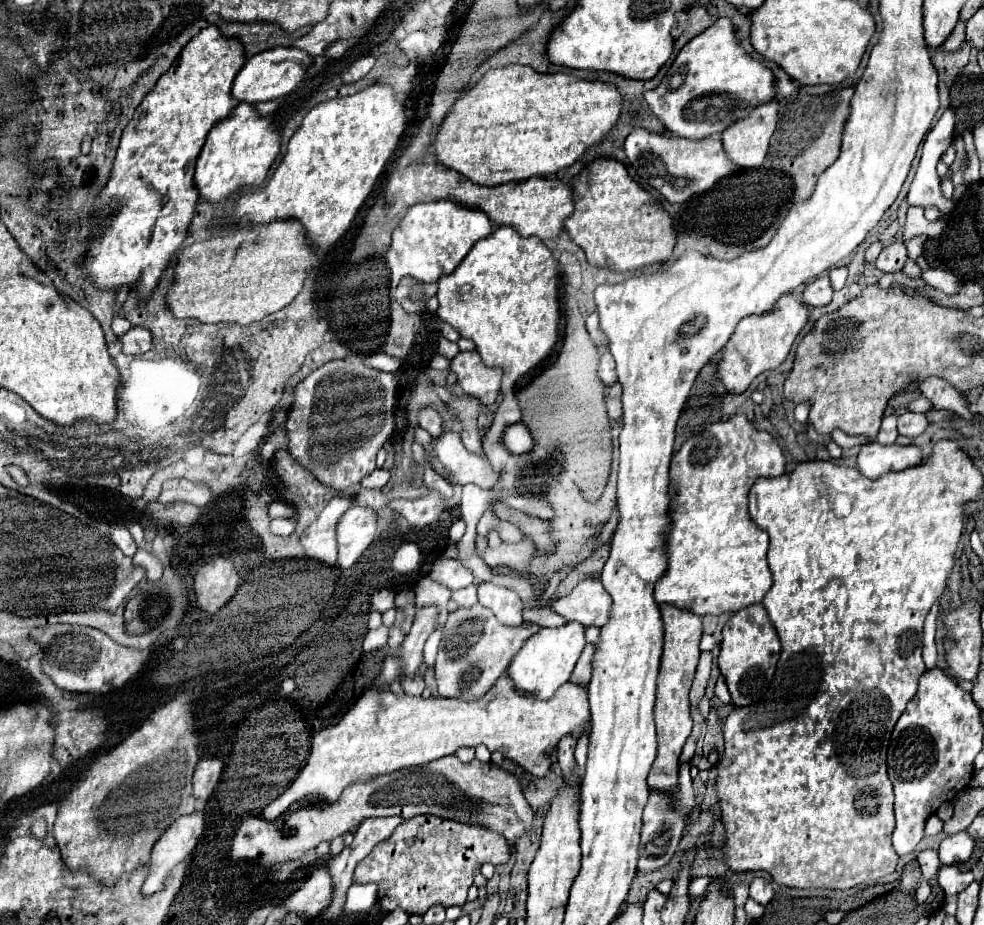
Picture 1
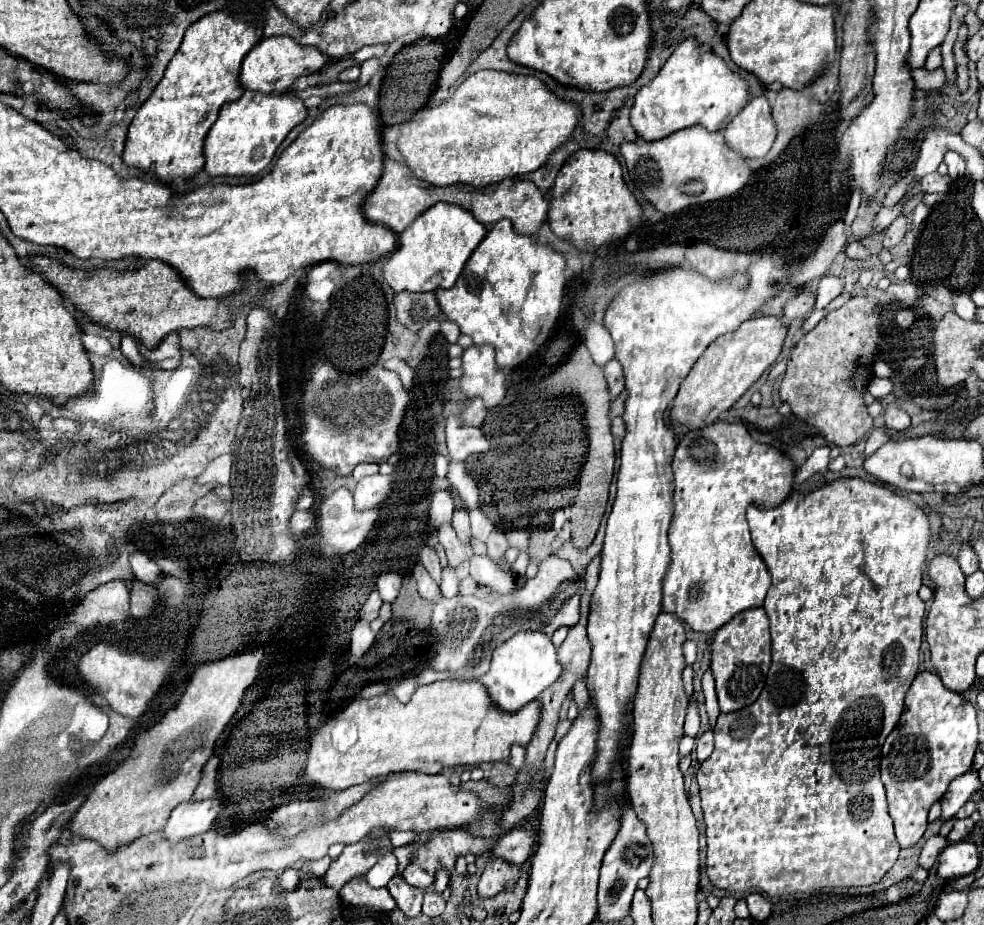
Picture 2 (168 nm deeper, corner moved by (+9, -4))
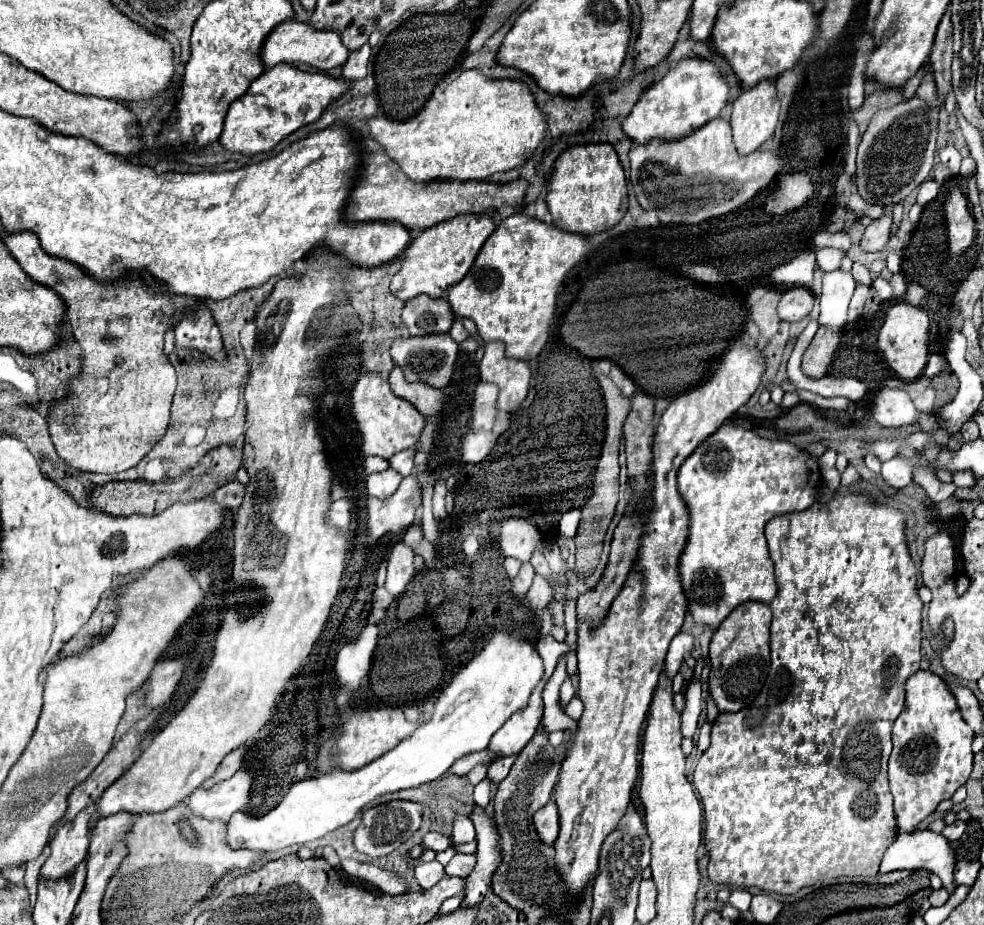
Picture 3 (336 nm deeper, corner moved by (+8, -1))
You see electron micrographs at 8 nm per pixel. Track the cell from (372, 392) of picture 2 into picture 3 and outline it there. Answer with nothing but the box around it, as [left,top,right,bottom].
[351,373,425,459]

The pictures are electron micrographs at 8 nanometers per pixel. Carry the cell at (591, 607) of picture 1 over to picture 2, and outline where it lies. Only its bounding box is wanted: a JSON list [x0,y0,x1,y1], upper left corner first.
[428,556,584,680]

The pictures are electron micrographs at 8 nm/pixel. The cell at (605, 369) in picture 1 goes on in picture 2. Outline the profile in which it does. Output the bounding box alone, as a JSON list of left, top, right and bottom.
[604,360,624,398]

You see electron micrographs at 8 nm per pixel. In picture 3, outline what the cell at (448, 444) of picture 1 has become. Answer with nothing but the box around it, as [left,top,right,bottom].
[471,383,497,431]

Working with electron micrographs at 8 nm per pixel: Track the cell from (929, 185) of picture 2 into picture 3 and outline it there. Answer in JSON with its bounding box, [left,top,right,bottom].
[861,207,893,251]

